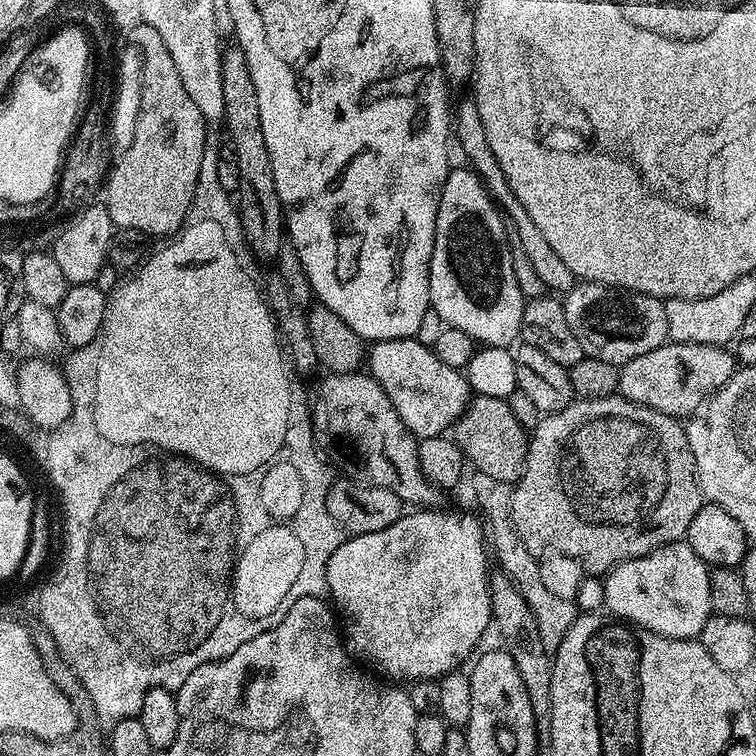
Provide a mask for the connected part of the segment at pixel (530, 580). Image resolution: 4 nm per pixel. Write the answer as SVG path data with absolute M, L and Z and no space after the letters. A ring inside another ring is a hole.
M473 471L472 475L472 500L477 504L479 515L486 525L486 536L490 541L491 551L494 553L494 560L498 563L499 571L503 572L516 584L516 589L526 598L534 618L538 622L538 634L542 638L542 646L546 646L549 654L555 654L558 646L562 646L562 638L570 630L575 622L578 609L575 603L566 598L556 598L546 590L545 584L541 581L539 573L540 560L518 538L518 534L512 525L512 490L513 485L506 482L498 482L486 474Z

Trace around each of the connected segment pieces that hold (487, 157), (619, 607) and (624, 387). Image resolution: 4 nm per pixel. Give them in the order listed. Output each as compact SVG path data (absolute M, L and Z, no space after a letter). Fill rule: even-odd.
M468 98L454 108L454 140L460 143L460 148L464 151L467 167L480 175L481 180L488 188L493 200L506 213L510 221L510 227L518 230L518 239L522 242L522 250L526 253L526 259L532 263L534 270L538 273L538 278L542 278L545 289L552 294L566 294L577 284L574 270L569 270L566 262L558 258L558 254L550 247L550 242L546 242L542 230L532 219L530 214L518 202L514 190L510 190L510 182L506 182L506 174L502 174L502 166L498 166L498 158L494 158L494 150L490 150L490 142L486 142L486 126L482 126L482 114L478 114L478 106L475 99Z
M686 542L667 544L645 556L622 562L614 566L603 577L605 588L604 608L617 621L627 622L637 628L644 628L666 638L675 640L691 640L699 637L702 626L706 626L708 617L713 615L710 598L710 582L712 574L709 565L694 554L694 550Z
M669 342L658 346L658 350L650 350L650 354L638 354L638 358L630 358L630 362L619 365L619 395L667 416L687 418L737 371L737 357L728 351L718 344Z

